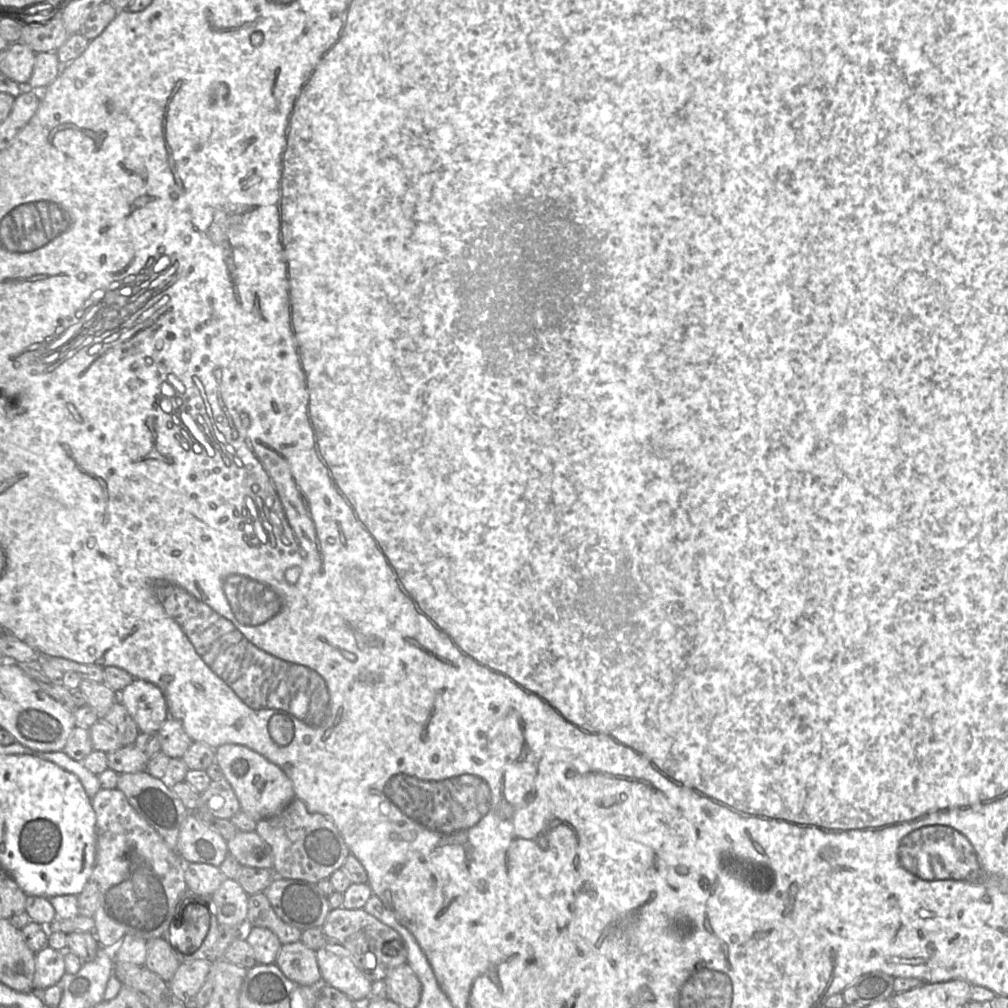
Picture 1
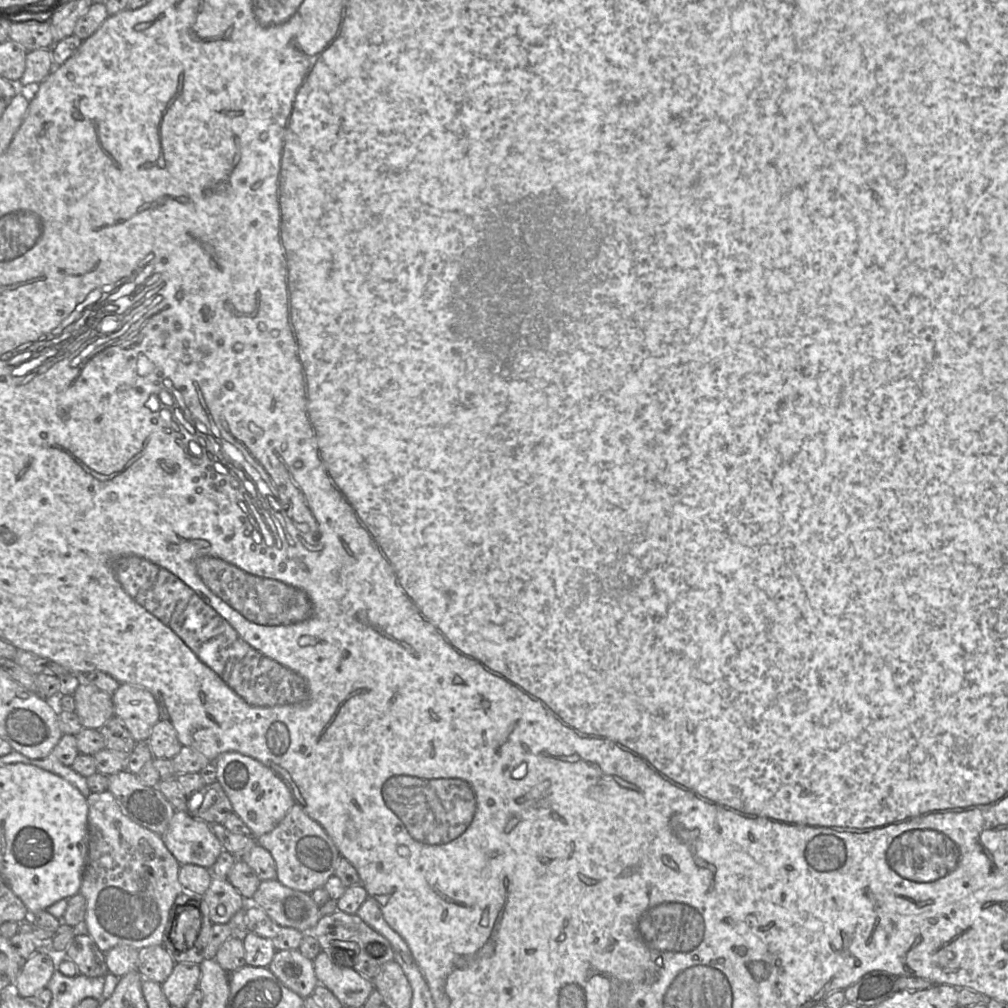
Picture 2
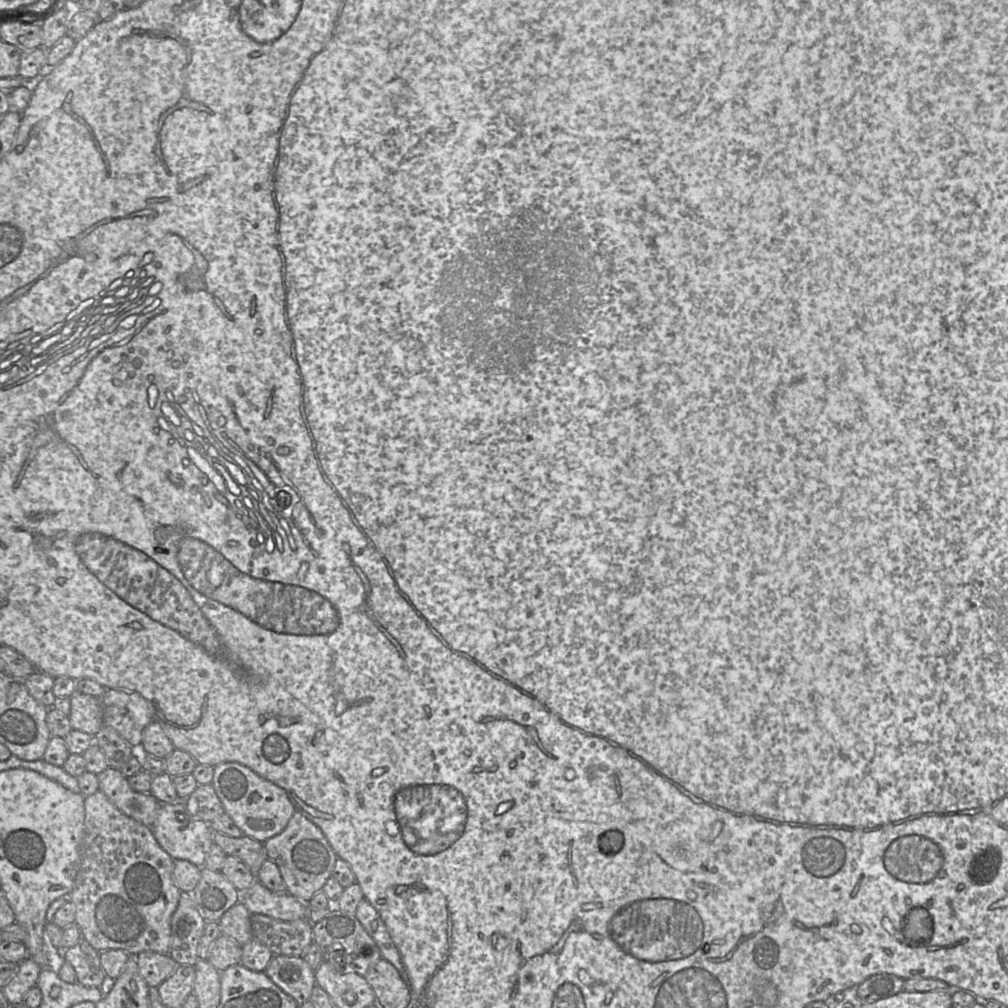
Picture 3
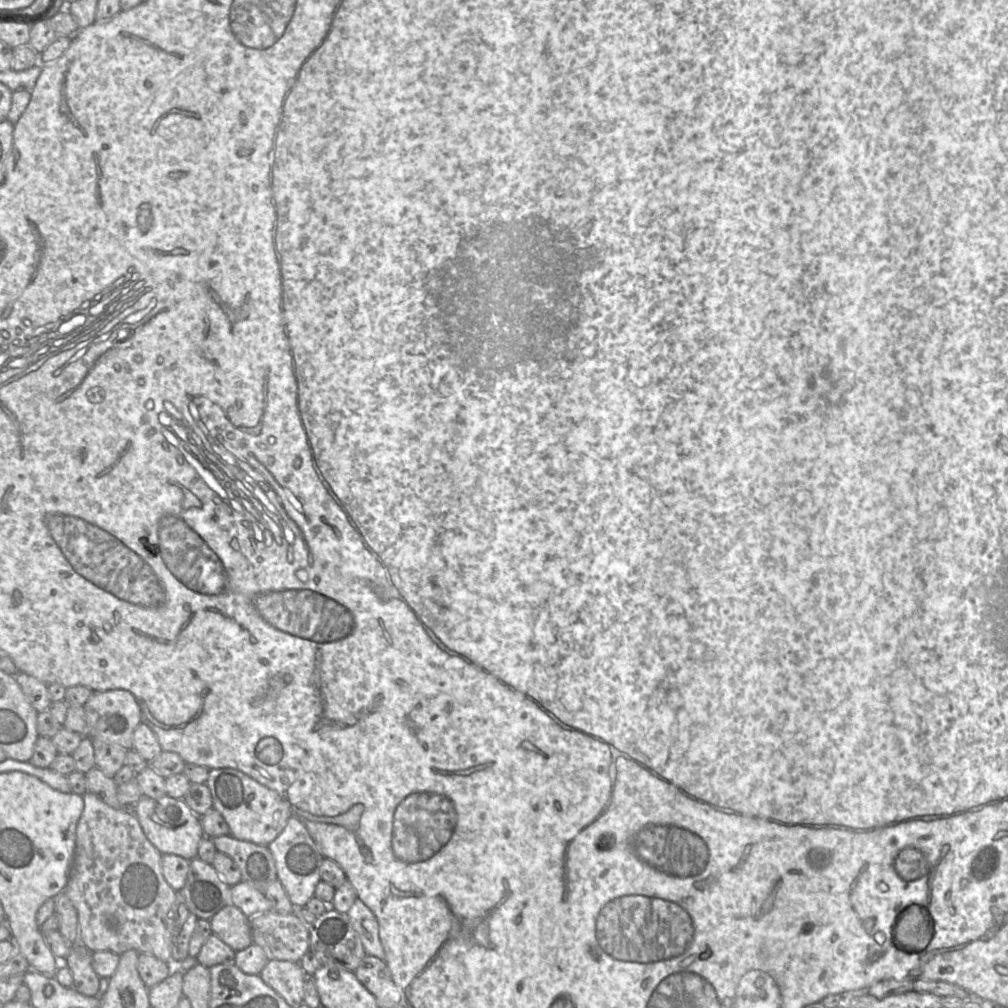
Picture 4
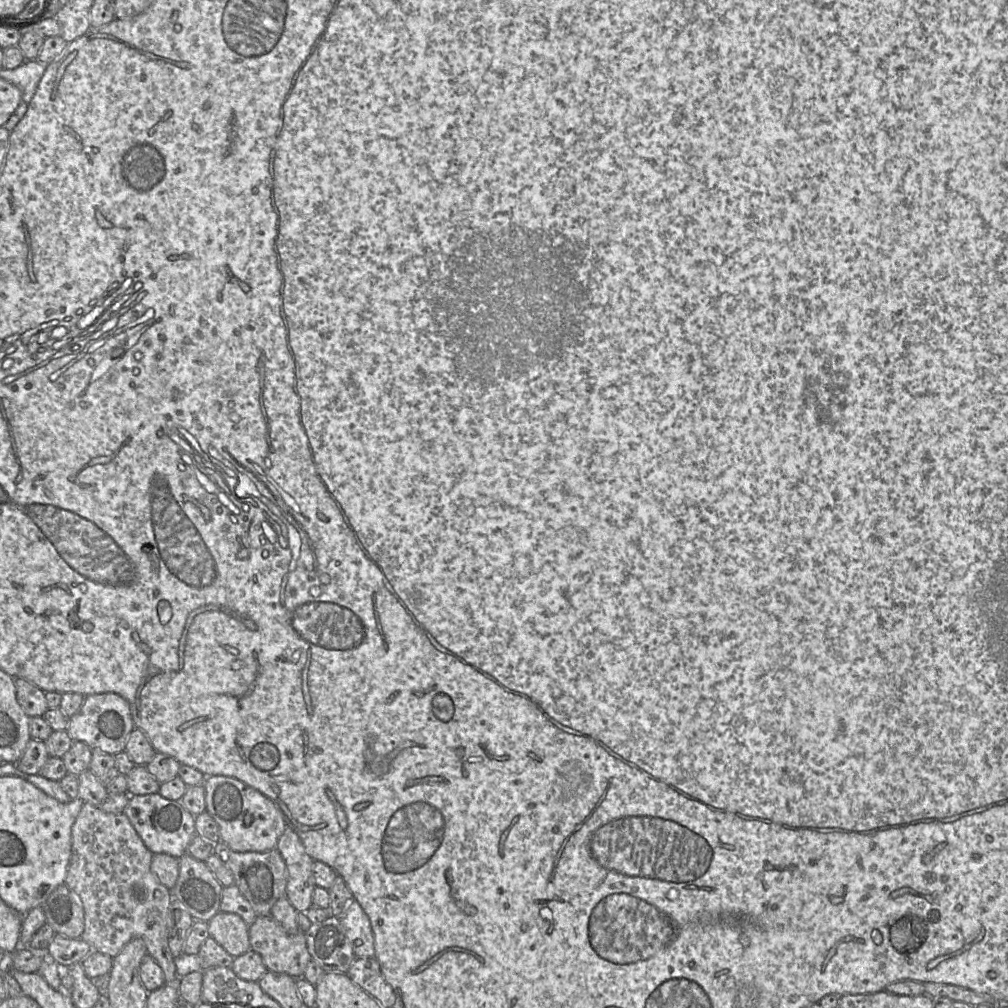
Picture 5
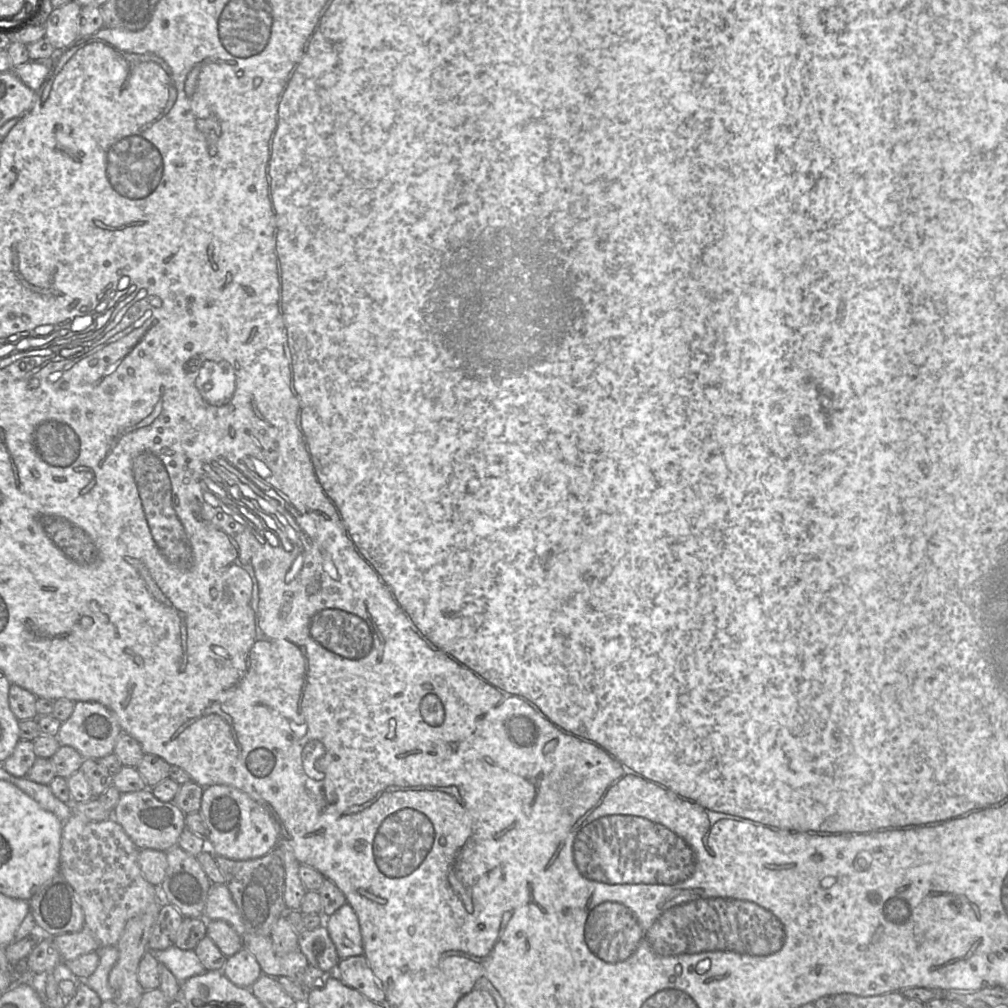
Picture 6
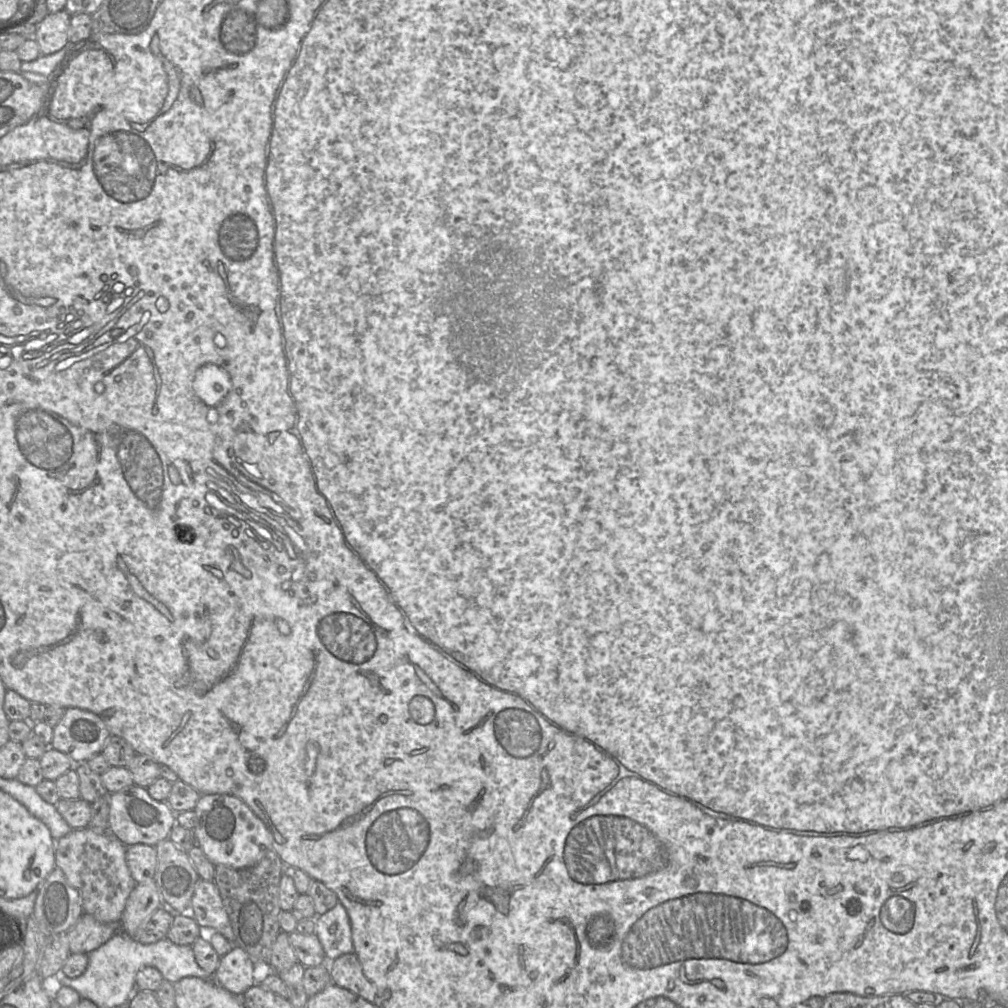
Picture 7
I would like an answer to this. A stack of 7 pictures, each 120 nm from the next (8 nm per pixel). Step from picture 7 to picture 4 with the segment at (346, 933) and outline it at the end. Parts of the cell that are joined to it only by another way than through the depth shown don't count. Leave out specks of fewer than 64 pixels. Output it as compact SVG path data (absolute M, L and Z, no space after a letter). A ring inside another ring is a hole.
M357 898L347 915L362 941L366 955L384 961L385 953L379 937L379 924L373 912Z

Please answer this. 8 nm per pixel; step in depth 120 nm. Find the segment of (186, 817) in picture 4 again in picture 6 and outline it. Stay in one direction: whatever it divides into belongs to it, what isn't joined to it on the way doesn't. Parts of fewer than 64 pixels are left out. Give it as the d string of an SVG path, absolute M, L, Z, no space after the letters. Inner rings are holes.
M151 789L121 793L112 818L121 825L132 842L141 849L167 851L178 845L178 839L186 829L186 814L172 802L158 800Z

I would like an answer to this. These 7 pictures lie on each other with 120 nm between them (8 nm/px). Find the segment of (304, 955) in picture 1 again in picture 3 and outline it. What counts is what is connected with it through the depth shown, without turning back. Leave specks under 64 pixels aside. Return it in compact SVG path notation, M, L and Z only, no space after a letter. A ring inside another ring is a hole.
M274 955L264 972L274 984L291 996L298 1006L310 1000L312 989L316 985L315 970L301 956Z

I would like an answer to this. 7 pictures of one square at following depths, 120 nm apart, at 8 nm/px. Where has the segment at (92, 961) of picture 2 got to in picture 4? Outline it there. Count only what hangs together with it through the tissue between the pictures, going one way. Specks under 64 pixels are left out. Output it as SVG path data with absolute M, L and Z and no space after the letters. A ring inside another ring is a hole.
M81 943L71 945L66 961L74 979L74 989L82 995L98 997L100 977L92 967L92 952Z

